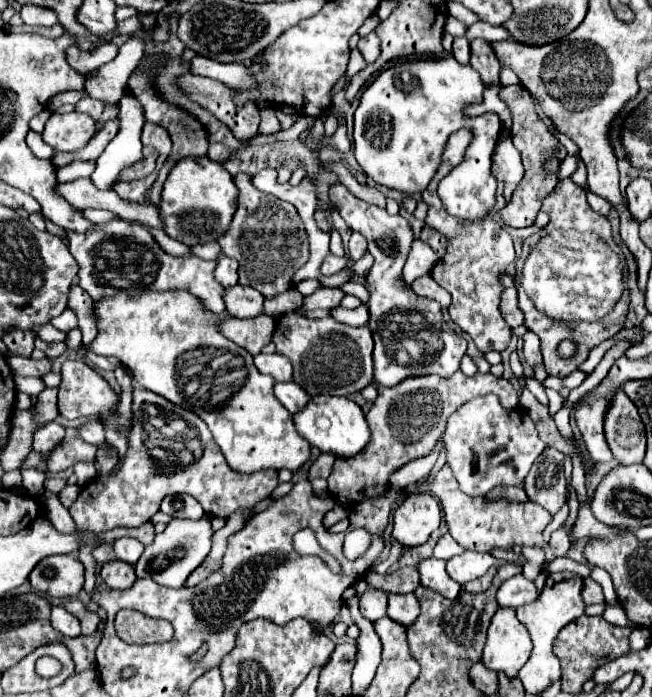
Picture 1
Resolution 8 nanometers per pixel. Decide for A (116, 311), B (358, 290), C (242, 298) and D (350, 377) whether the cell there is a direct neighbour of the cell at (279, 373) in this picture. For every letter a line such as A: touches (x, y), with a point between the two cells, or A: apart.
A: touches (261, 372)
B: apart
C: apart
D: touches (290, 362)

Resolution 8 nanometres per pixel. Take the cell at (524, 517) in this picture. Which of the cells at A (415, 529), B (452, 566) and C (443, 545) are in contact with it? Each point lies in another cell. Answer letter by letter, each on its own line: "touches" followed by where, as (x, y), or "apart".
A: touches (436, 498)
B: touches (477, 551)
C: touches (457, 541)

